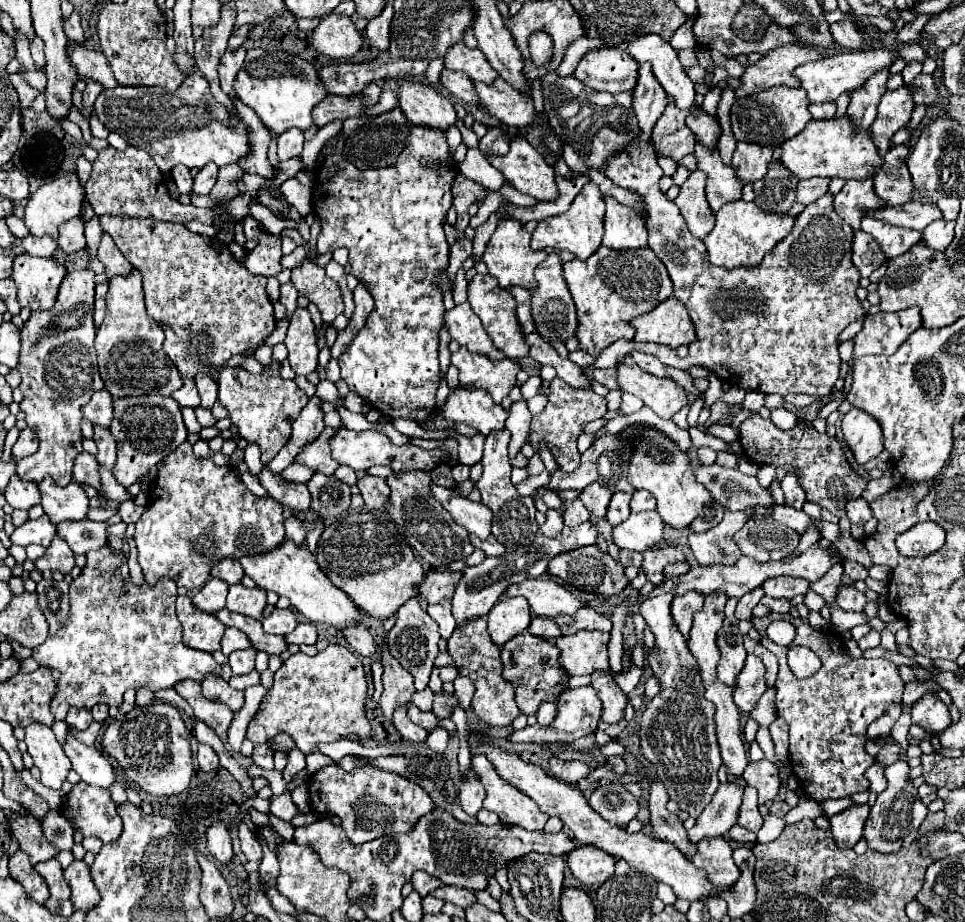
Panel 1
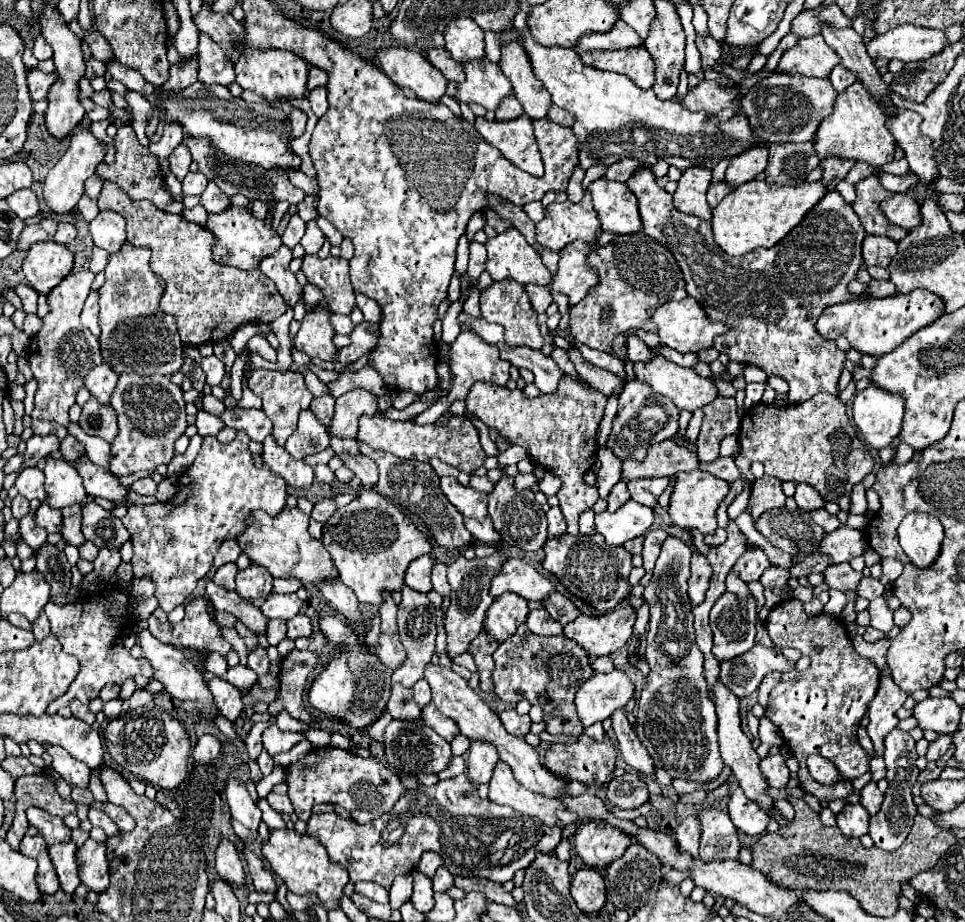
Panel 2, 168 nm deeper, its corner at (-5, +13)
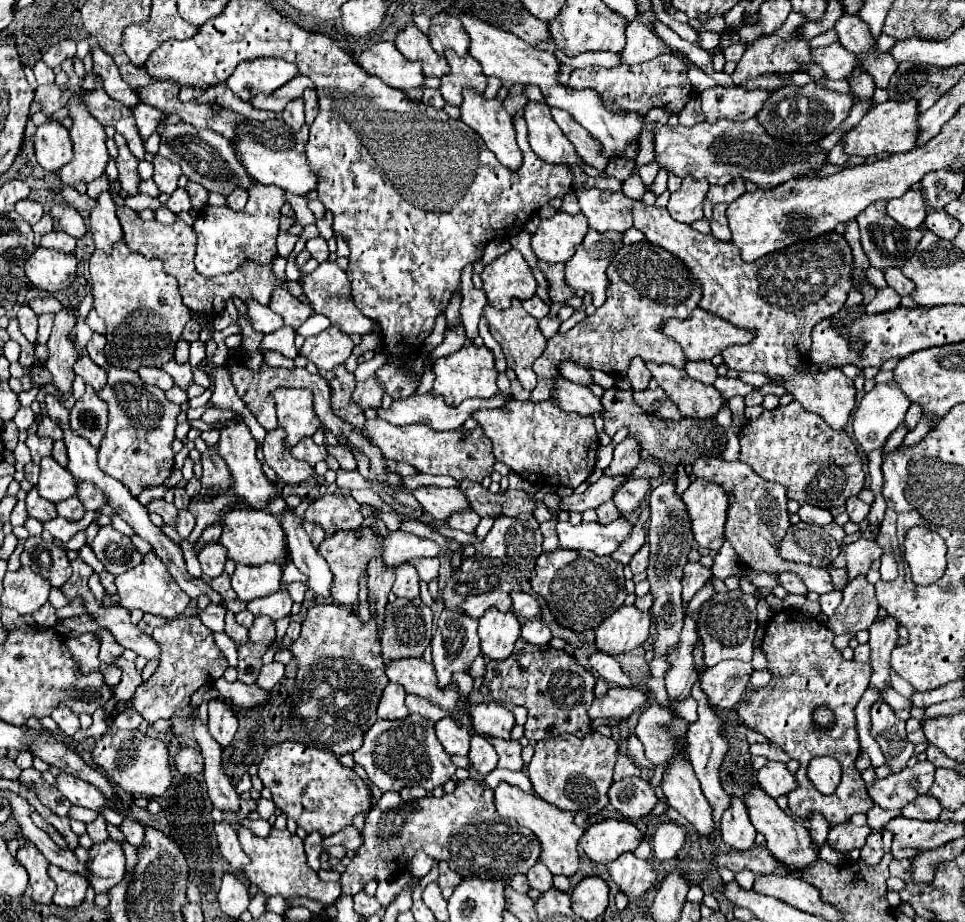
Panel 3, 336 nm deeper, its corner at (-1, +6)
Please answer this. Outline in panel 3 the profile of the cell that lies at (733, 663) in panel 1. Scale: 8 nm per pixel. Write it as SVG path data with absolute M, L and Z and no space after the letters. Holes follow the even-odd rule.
M741 589L715 593L711 599L707 599L701 605L699 619L697 619L697 631L703 643L703 655L705 665L713 667L723 659L739 659L749 663L753 657L753 639L757 629L757 611L755 611L757 599L753 595L743 593Z

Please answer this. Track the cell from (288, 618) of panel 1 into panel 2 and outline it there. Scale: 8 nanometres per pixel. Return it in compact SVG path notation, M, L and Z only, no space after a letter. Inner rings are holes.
M269 594L261 606L261 612L267 618L289 620L299 614L301 606L303 606L303 602L297 598L297 594Z

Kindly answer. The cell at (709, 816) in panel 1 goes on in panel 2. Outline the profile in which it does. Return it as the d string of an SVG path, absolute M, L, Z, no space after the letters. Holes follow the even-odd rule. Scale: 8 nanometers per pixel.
M687 816L681 820L679 828L675 830L677 844L681 844L683 852L689 852L691 856L699 854L699 838L701 838L701 822L697 816Z

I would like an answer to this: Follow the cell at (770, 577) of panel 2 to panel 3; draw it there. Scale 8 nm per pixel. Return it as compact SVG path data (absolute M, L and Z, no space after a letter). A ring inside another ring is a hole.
M785 573L785 575L779 575L779 581L781 585L789 591L789 593L795 593L795 595L807 595L807 587L805 583L801 583L801 579L797 577L797 573Z

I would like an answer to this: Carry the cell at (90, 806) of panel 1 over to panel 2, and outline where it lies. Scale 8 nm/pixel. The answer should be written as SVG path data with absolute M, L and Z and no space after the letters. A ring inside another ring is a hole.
M93 800L89 806L105 812L105 814L119 826L121 832L127 832L127 830L133 830L133 828L135 828L135 820L133 820L133 818L129 816L129 812L125 812L125 808L121 808L121 806L115 806L115 804L111 804L111 802L99 802L99 800Z

